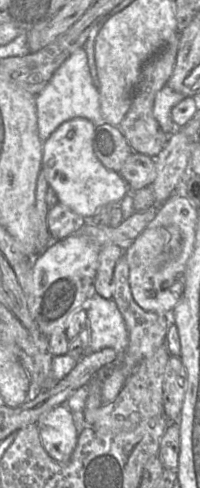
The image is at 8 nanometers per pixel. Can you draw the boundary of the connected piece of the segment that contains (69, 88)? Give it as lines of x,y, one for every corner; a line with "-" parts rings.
84,47
70,55
57,69
44,89
36,96
37,126
40,139
45,142
64,122
84,118
95,126
105,121
100,109
100,95
95,87

